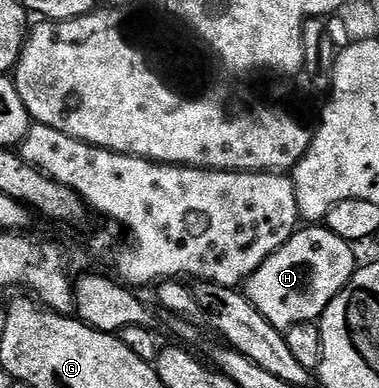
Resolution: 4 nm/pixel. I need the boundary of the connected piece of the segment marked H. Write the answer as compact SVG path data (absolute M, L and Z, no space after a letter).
M305 225L255 270L246 283L248 298L281 332L294 324L316 322L326 312L330 300L346 288L356 273L358 261L352 250L355 250L353 243L342 240L342 236L334 236L327 225Z

